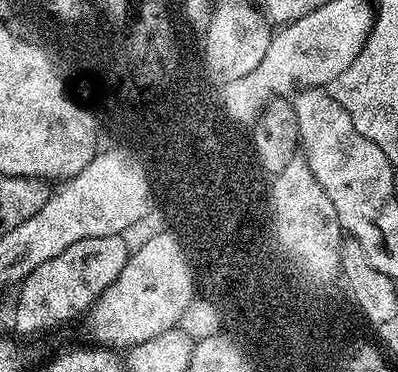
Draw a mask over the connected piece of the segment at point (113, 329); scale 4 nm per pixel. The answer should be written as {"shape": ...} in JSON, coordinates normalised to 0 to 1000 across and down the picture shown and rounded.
{"shape":[[[402,632],[352,685],[322,691],[307,734],[296,734],[296,755],[276,766],[216,849],[234,925],[319,938],[377,917],[377,906],[397,906],[397,895],[417,895],[430,879],[450,879],[442,847],[455,847],[470,793],[482,793],[482,728],[472,728],[452,667],[432,632]]]}

